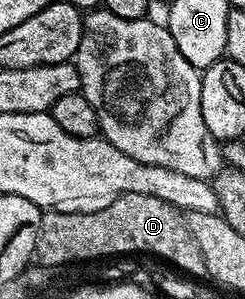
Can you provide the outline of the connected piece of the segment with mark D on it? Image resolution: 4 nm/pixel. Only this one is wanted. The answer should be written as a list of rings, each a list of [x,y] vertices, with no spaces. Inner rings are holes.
[[[128,193],[117,197],[112,205],[94,213],[64,213],[47,210],[42,217],[41,255],[45,263],[58,263],[63,259],[85,255],[99,255],[109,251],[135,251],[158,253],[179,271],[206,275],[204,257],[200,245],[192,237],[183,212],[161,200],[144,193]]]

